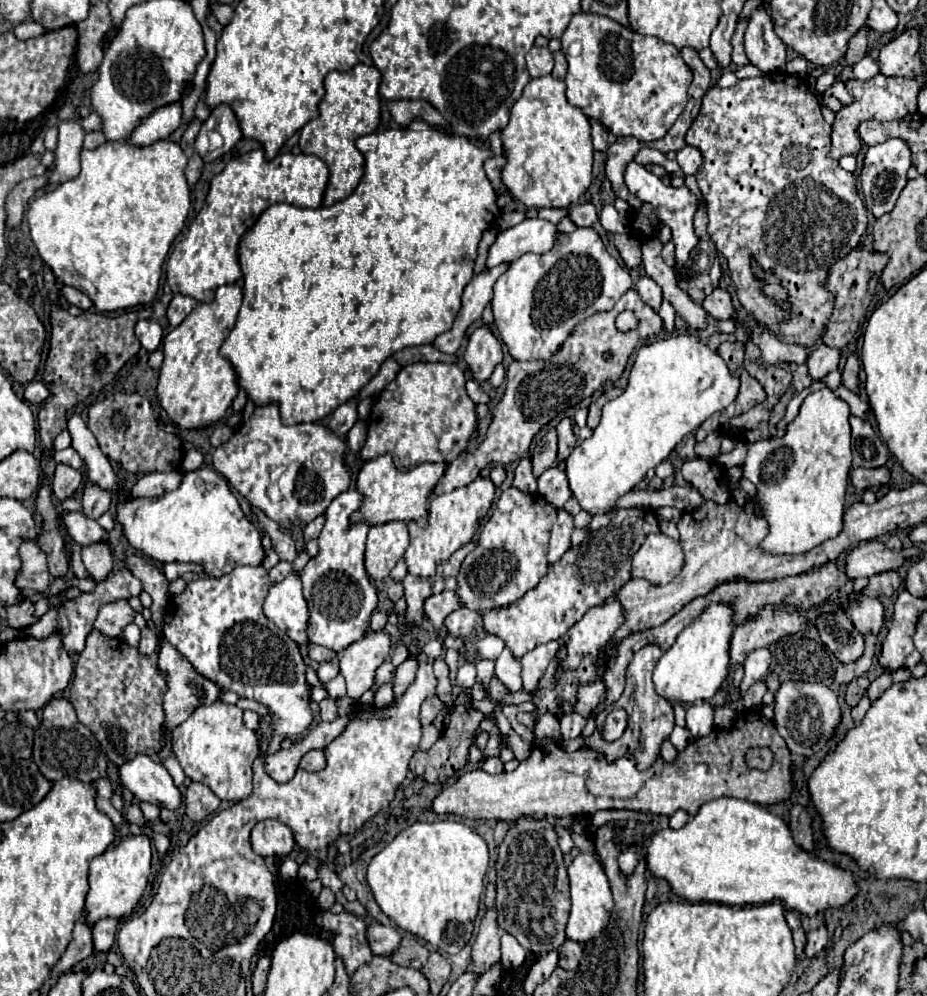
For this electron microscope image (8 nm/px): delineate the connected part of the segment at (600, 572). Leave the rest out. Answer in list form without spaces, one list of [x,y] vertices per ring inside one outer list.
[[[619,508],[615,510],[611,524],[589,534],[583,544],[569,548],[559,562],[539,580],[539,584],[525,592],[515,604],[483,614],[483,624],[489,634],[505,640],[515,658],[523,658],[537,644],[561,640],[567,630],[583,618],[583,614],[603,604],[605,598],[615,594],[623,584],[631,580],[631,558],[641,548],[649,532],[659,534],[659,522],[655,510],[645,508]]]

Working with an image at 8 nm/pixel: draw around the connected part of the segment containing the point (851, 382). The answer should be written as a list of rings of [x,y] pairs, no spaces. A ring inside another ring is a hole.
[[[851,354],[845,362],[845,368],[843,368],[843,386],[849,388],[851,392],[859,394],[861,398],[865,398],[865,394],[861,392],[861,382],[859,382],[859,360],[855,354]]]

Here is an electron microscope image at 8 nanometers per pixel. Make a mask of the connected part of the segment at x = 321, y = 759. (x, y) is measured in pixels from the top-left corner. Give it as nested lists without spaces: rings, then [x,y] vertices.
[[[311,750],[311,752],[307,752],[305,756],[303,756],[303,760],[301,760],[301,768],[305,768],[305,770],[309,770],[309,772],[317,772],[317,770],[323,770],[325,768],[325,752],[323,750]]]

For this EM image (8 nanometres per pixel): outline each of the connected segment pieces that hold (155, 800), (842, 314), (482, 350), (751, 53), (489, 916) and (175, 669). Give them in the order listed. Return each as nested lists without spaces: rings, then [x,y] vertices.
[[[139,754],[119,768],[121,782],[135,794],[139,802],[149,802],[159,808],[177,810],[181,806],[181,792],[173,784],[171,774],[161,762]]]
[[[855,248],[847,254],[847,258],[839,260],[835,266],[831,266],[829,270],[829,278],[827,278],[827,288],[833,292],[835,296],[835,308],[833,314],[827,322],[825,334],[821,338],[821,342],[829,348],[843,348],[849,340],[853,340],[861,318],[865,318],[867,306],[871,302],[871,284],[875,278],[879,278],[883,266],[887,264],[887,256],[879,254],[879,252],[869,252],[863,248]]]
[[[483,324],[479,326],[467,342],[465,348],[465,362],[477,382],[485,382],[493,368],[503,360],[503,346],[501,340],[493,334],[493,330]]]
[[[765,6],[755,8],[745,30],[745,54],[753,66],[771,74],[785,70],[785,44],[773,32],[773,22]]]
[[[495,908],[489,910],[479,926],[477,938],[471,950],[471,974],[475,978],[483,976],[493,964],[499,962],[499,926],[497,926],[497,912]]]
[[[163,642],[161,648],[159,648],[159,668],[169,674],[169,676],[167,676],[167,686],[169,686],[169,690],[165,692],[165,700],[163,700],[165,724],[167,724],[167,730],[169,730],[169,732],[171,732],[175,726],[179,726],[183,720],[187,720],[187,716],[189,716],[195,708],[199,708],[199,706],[203,706],[203,704],[213,704],[213,702],[217,702],[217,696],[219,696],[221,690],[219,690],[211,680],[199,676],[199,674],[191,668],[191,664],[189,664],[169,642]]]

